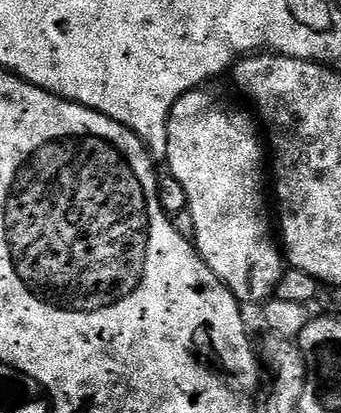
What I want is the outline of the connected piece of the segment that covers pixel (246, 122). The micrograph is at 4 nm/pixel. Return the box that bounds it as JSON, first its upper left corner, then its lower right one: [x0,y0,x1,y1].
[167,89,286,301]

